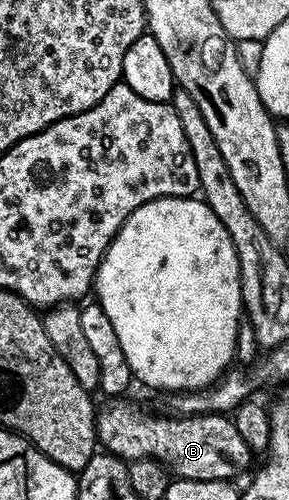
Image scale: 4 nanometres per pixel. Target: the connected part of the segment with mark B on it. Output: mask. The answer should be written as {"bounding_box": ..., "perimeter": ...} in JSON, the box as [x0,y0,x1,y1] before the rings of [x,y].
{"bounding_box":[97,400,252,481],"perimeter":[[[112,400],[108,409],[100,408],[97,413],[98,444],[115,457],[121,457],[128,463],[150,457],[160,465],[166,465],[175,477],[206,481],[231,481],[252,468],[251,449],[245,439],[241,439],[230,416],[206,413],[192,417],[158,417],[127,400]]]}

